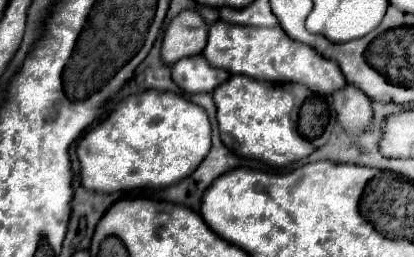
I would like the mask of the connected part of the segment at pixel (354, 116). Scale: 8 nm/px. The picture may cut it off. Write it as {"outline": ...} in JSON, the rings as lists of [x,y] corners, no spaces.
{"outline":[[[348,83],[340,91],[336,91],[332,97],[334,97],[334,109],[338,113],[338,121],[350,133],[360,133],[370,125],[372,107],[364,91],[358,91],[358,87]]]}

